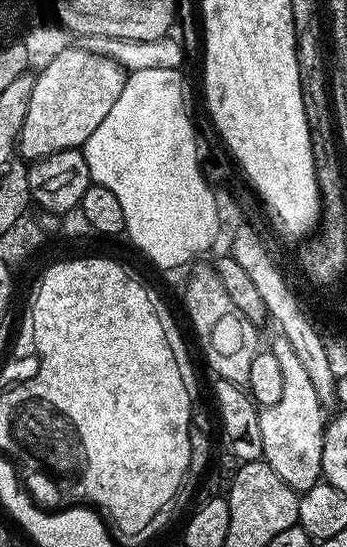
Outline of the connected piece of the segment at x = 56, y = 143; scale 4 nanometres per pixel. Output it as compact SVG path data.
M80 46L65 48L57 52L45 64L45 69L36 73L31 90L31 102L27 102L27 114L23 118L23 126L19 135L17 154L22 160L32 162L44 156L55 154L68 148L80 149L95 134L99 122L107 118L111 106L115 106L115 98L123 94L127 72L109 56L100 56L88 52Z

